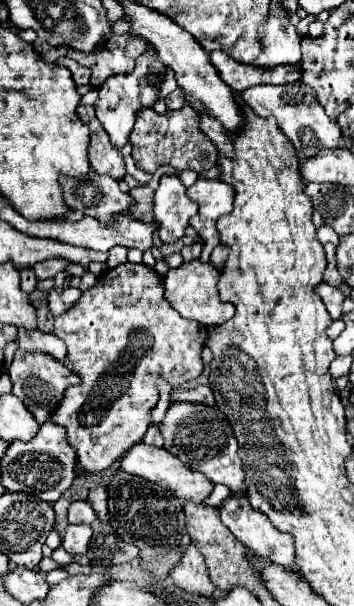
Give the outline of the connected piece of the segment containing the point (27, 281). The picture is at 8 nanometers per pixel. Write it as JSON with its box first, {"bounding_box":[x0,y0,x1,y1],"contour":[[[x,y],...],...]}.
{"bounding_box":[20,269,38,293],"contour":[[[22,269],[20,271],[20,277],[22,277],[22,289],[26,293],[32,293],[36,289],[36,285],[38,285],[38,279],[36,279],[34,271],[32,269]]]}

